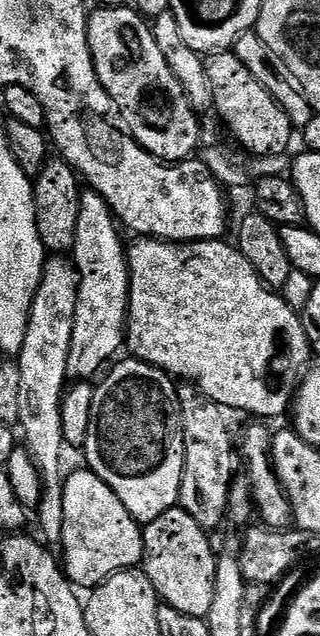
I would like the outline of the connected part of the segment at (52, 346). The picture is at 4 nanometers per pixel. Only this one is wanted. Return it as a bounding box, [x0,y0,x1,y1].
[16,256,78,543]

